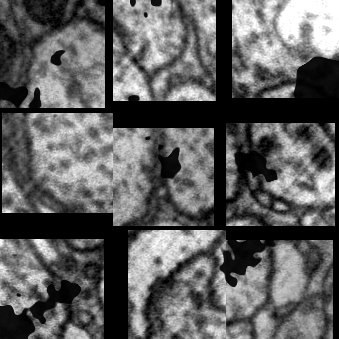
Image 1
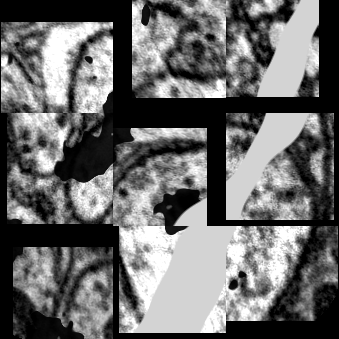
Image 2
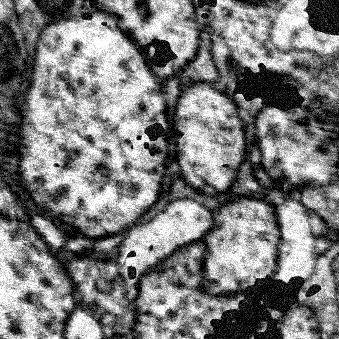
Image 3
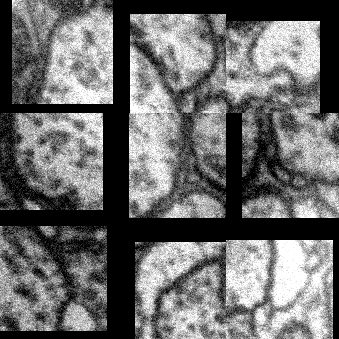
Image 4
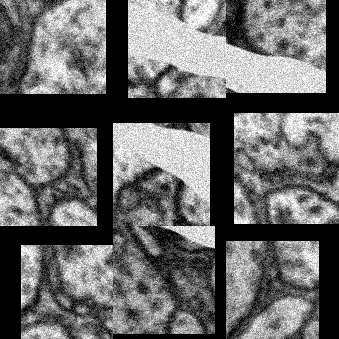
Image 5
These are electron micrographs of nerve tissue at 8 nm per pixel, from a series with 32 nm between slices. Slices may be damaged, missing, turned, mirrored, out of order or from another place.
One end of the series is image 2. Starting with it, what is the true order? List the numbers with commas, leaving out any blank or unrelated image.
2, 3, 4, 5, 1

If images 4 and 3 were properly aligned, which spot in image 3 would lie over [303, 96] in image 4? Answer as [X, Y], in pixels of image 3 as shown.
[322, 75]

